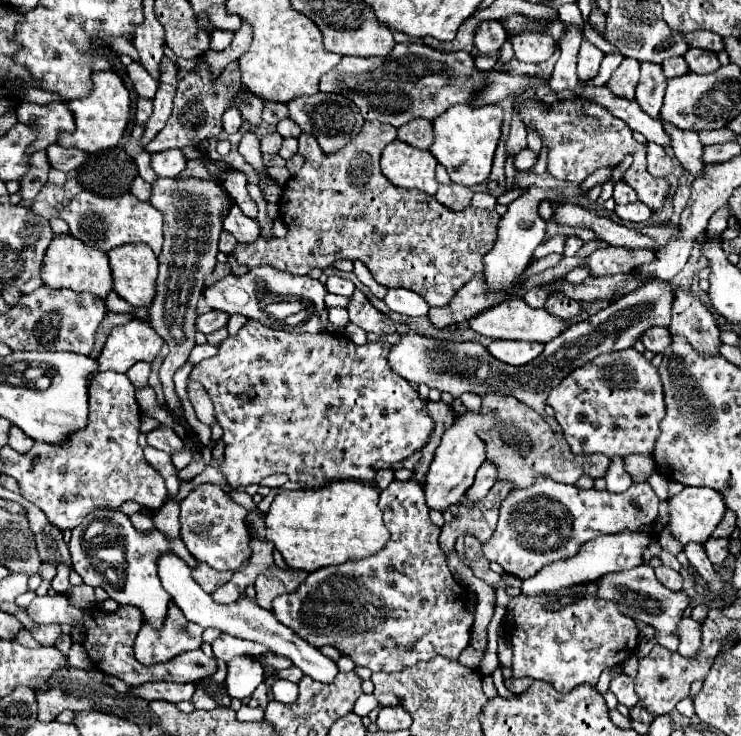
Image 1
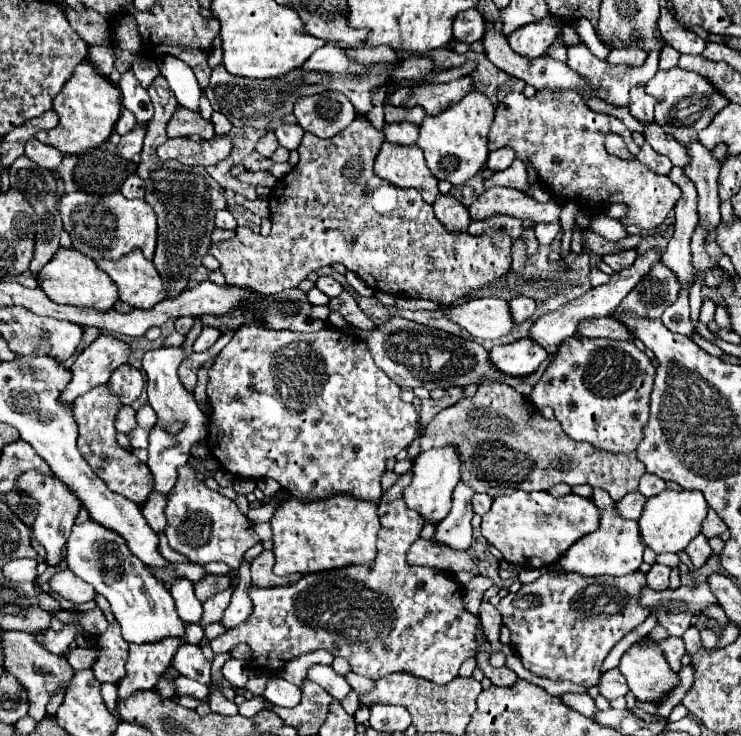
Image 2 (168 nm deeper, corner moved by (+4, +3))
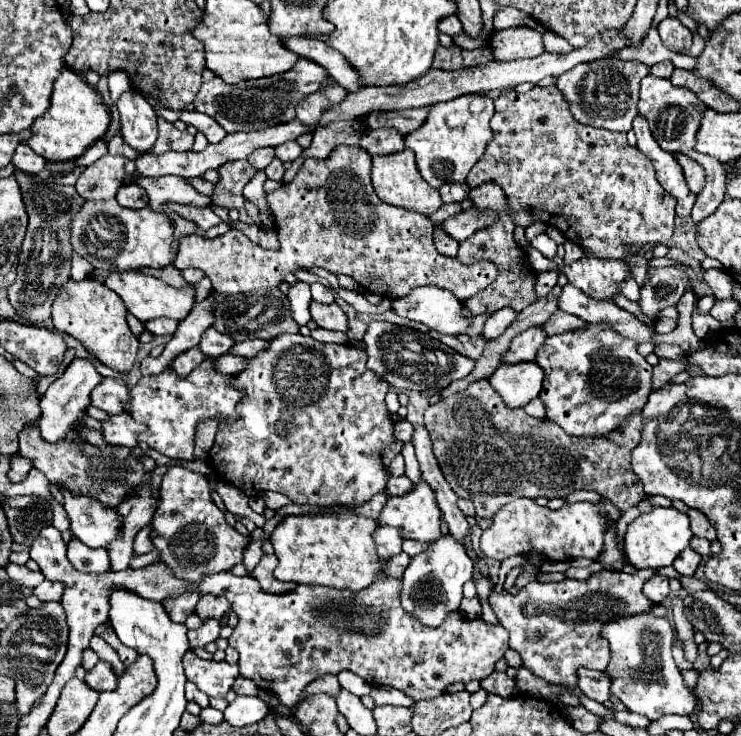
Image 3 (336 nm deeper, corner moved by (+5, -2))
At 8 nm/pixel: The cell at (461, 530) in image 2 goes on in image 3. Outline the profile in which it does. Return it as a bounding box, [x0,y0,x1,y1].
[401,536,473,628]

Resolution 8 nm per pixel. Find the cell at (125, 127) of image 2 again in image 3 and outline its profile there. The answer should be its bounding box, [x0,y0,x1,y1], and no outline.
[109,134,139,160]

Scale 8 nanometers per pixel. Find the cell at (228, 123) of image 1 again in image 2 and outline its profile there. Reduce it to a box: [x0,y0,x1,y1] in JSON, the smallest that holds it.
[212,111,232,135]

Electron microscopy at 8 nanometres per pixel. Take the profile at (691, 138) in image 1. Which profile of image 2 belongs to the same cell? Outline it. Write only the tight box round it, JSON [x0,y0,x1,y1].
[684,141,720,233]

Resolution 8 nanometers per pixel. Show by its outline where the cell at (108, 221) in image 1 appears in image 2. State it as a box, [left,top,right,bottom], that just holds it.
[56,191,156,259]

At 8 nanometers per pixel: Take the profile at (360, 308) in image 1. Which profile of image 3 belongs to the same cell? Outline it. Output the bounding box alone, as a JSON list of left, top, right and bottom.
[309,302,347,332]

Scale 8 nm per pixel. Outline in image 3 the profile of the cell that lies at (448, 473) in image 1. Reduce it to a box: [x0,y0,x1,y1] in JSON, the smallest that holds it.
[377,484,441,542]

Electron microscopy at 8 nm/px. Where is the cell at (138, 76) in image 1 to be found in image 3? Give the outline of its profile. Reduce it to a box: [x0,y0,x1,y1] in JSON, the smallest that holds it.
[117,92,157,152]

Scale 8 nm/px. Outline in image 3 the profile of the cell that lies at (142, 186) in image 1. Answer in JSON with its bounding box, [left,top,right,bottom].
[117,182,149,208]

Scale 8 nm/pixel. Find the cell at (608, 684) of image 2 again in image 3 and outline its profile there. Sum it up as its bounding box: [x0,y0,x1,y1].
[577,668,611,702]

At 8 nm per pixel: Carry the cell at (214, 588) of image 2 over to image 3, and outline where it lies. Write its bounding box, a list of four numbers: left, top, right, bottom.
[195,594,231,620]

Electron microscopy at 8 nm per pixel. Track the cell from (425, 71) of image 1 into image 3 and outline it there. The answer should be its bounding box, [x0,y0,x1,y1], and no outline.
[193,58,325,132]

